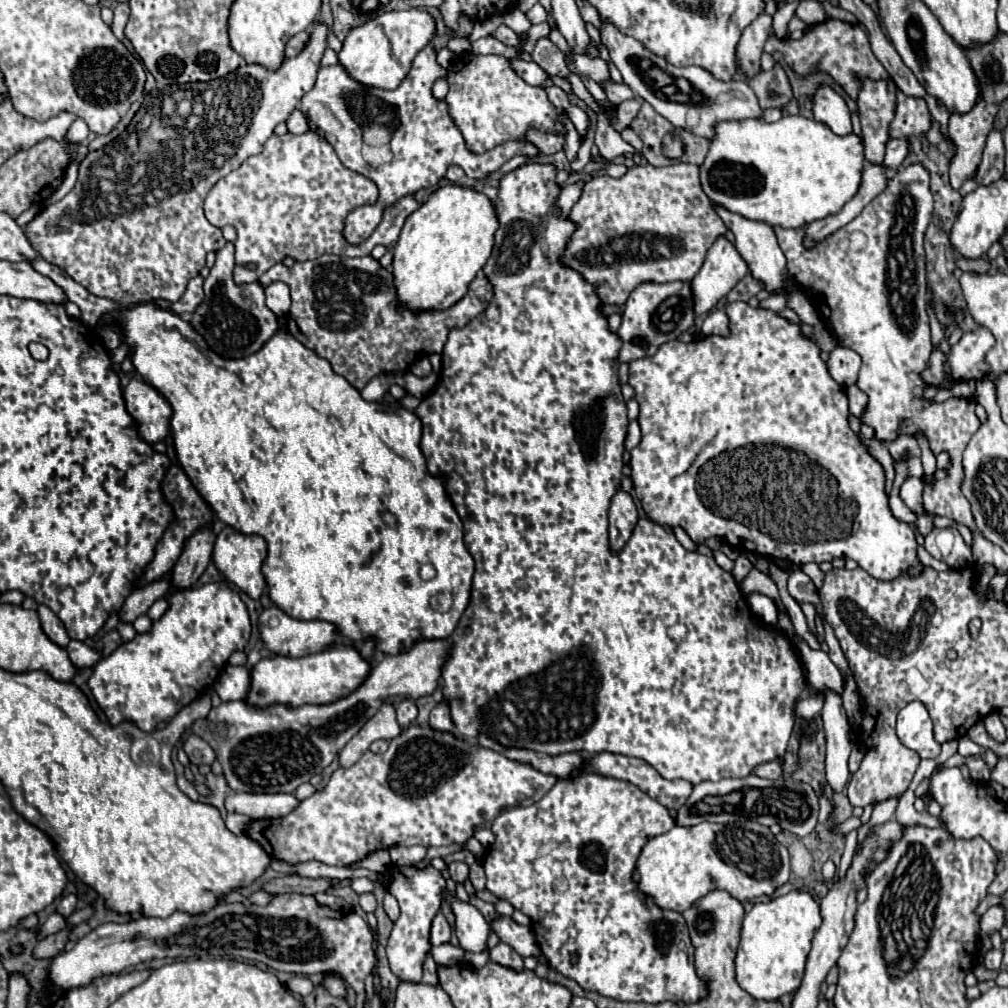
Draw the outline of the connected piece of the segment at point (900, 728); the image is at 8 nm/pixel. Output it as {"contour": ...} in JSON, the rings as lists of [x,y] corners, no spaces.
{"contour":[[[919,701],[905,705],[897,715],[897,737],[903,745],[917,751],[921,759],[935,759],[941,745],[933,741],[933,722],[925,706]]]}

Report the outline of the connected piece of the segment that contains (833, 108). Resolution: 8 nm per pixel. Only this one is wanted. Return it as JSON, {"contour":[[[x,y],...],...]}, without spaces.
{"contour":[[[819,85],[811,97],[813,117],[821,123],[827,123],[833,133],[847,135],[851,133],[851,117],[845,99],[829,85]]]}

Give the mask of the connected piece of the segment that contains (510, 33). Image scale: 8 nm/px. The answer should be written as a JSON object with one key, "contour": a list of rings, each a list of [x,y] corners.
{"contour":[[[499,25],[497,27],[497,31],[493,33],[493,37],[495,39],[499,39],[501,43],[505,43],[505,45],[519,45],[519,37],[517,37],[517,33],[513,31],[513,29],[509,29],[507,25]]]}

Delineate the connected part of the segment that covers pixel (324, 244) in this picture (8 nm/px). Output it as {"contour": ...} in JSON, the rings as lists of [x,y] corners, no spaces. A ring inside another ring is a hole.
{"contour":[[[307,131],[303,135],[273,135],[267,143],[263,153],[257,157],[247,159],[239,169],[231,171],[225,175],[217,185],[209,191],[205,199],[205,217],[215,225],[215,227],[225,227],[233,225],[237,229],[237,241],[235,241],[235,283],[253,283],[265,273],[269,267],[275,263],[281,263],[285,257],[293,257],[295,261],[307,261],[307,259],[317,259],[325,253],[341,255],[341,257],[363,257],[369,255],[375,245],[385,245],[389,247],[391,243],[397,243],[399,231],[405,223],[405,219],[419,207],[419,203],[409,195],[397,201],[397,205],[387,207],[383,211],[383,235],[371,235],[367,241],[361,245],[349,245],[343,237],[343,227],[345,227],[345,217],[349,211],[355,209],[355,205],[371,205],[377,201],[377,187],[371,179],[347,169],[339,157],[335,155],[333,147],[323,141],[317,133]],[[253,263],[255,269],[247,269],[247,265]]]}

